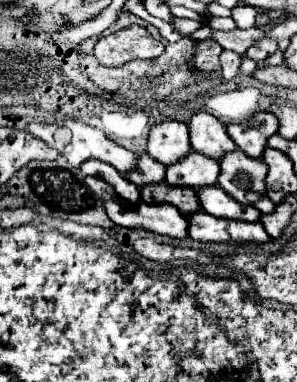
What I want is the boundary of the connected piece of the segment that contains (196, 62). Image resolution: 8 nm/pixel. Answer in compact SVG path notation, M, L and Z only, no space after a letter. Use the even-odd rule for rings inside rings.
M203 40L197 44L195 56L193 56L193 66L195 70L221 70L219 66L219 54L221 54L221 46L215 40Z

